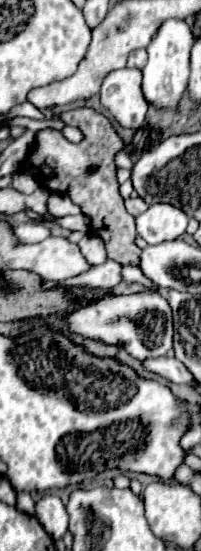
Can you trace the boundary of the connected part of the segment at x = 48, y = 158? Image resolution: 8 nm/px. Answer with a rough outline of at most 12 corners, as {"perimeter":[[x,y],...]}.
{"perimeter":[[40,130],[24,170],[68,194],[92,220],[108,256],[138,264],[134,216],[118,194],[114,154],[104,130],[72,144]]}

